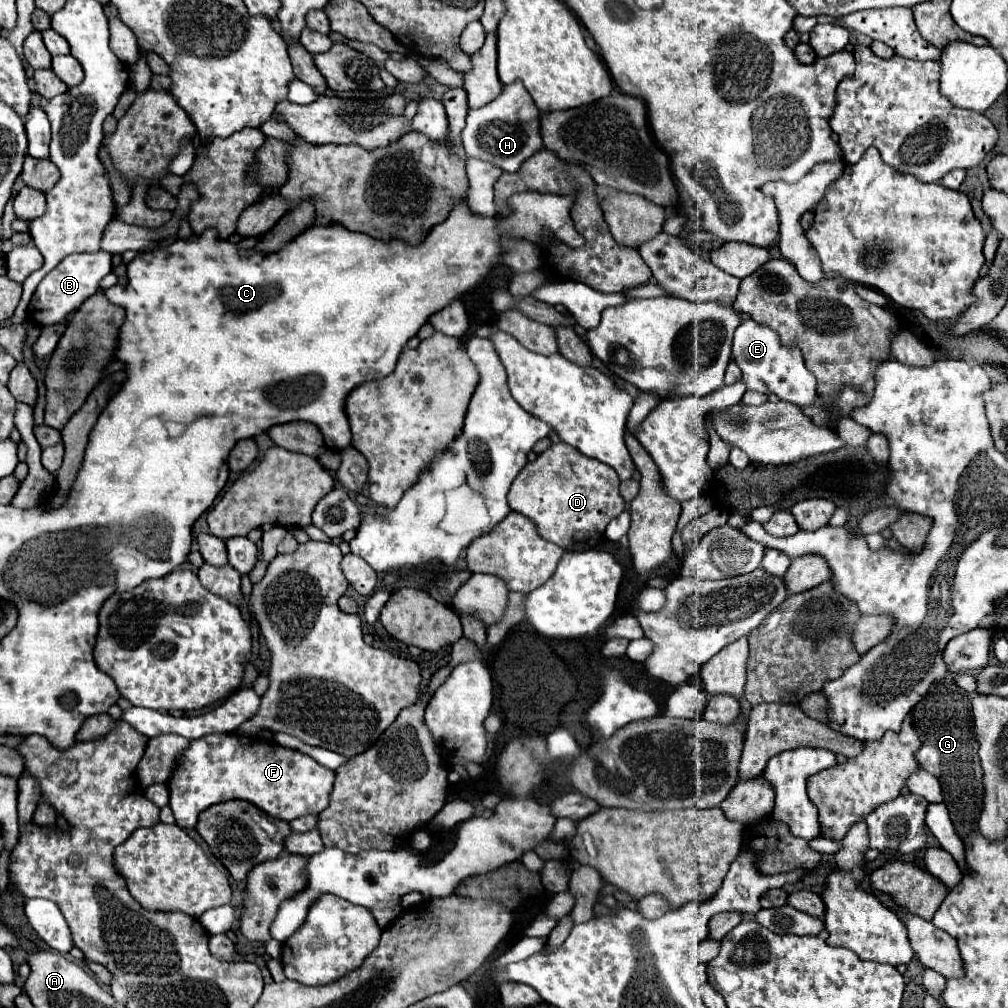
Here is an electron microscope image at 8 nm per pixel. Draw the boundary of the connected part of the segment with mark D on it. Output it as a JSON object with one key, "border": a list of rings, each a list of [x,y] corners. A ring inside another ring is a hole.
{"border":[[[554,443],[534,461],[526,463],[526,467],[514,479],[508,493],[508,505],[512,511],[530,517],[546,541],[556,543],[564,551],[584,551],[586,545],[588,549],[594,549],[602,541],[606,525],[624,511],[624,499],[618,493],[618,485],[620,479],[612,467],[600,463],[598,459],[582,455],[578,449],[566,443]]]}

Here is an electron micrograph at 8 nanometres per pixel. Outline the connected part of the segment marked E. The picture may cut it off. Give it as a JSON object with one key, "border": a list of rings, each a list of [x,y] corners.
{"border":[[[744,319],[736,333],[732,345],[732,359],[742,371],[742,381],[750,391],[756,393],[774,393],[782,401],[794,405],[812,405],[816,397],[816,377],[806,369],[804,355],[798,345],[786,347],[778,333],[768,329],[764,323],[756,323],[754,319]]]}

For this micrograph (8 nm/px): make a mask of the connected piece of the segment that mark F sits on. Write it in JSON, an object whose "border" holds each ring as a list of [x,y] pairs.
{"border":[[[234,731],[234,733],[212,733],[190,741],[190,745],[182,751],[182,755],[178,755],[174,773],[170,775],[168,781],[168,789],[170,789],[170,807],[176,817],[176,823],[182,829],[192,829],[204,809],[230,799],[244,799],[262,809],[264,813],[282,821],[292,821],[302,815],[318,815],[328,807],[332,783],[334,783],[334,771],[316,763],[312,757],[298,753],[294,749],[286,749],[272,739],[264,741],[258,735],[248,737]]]}

